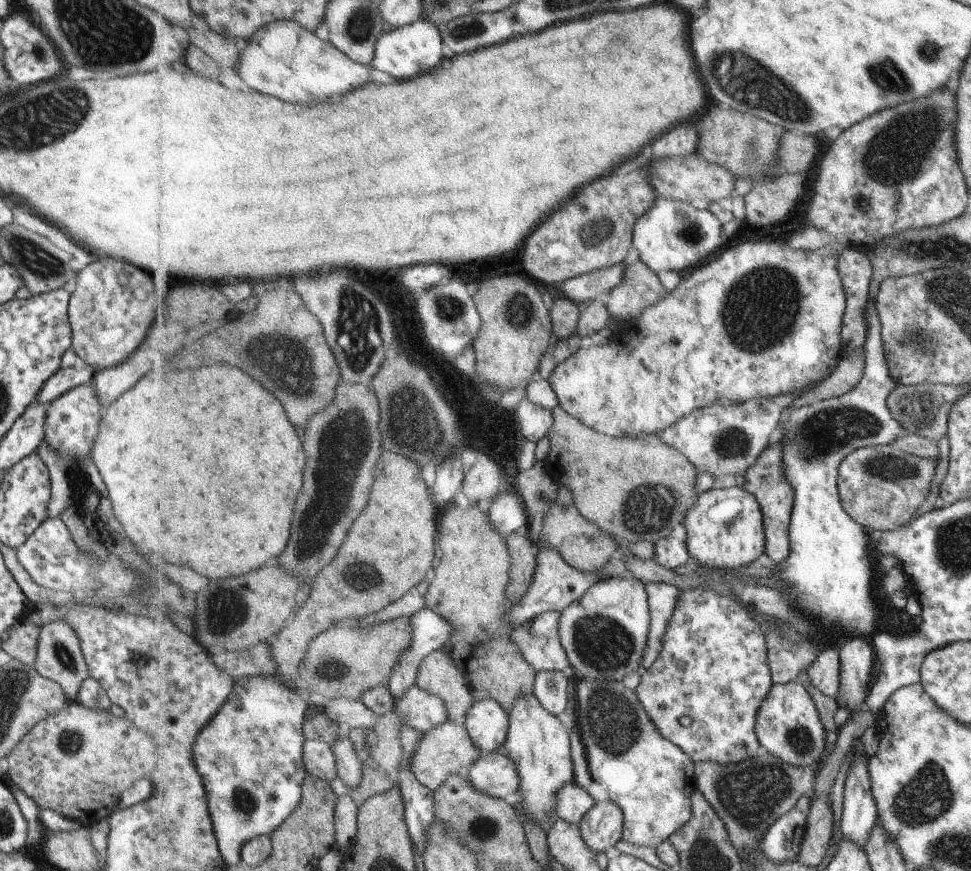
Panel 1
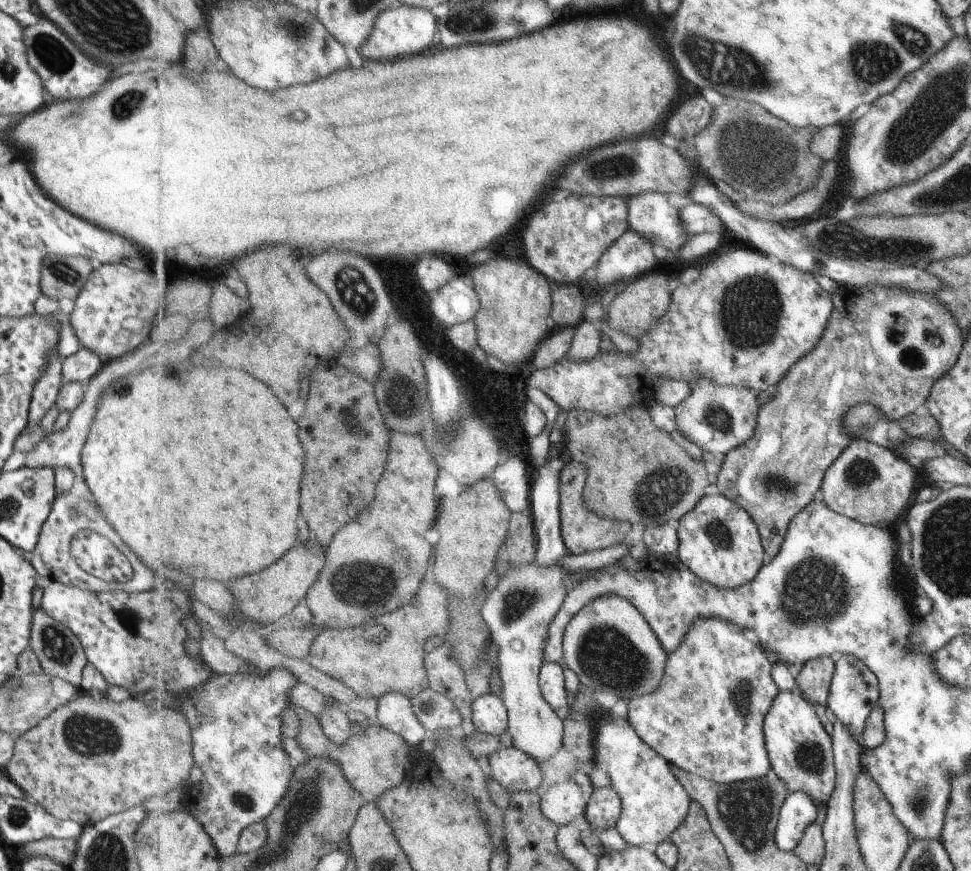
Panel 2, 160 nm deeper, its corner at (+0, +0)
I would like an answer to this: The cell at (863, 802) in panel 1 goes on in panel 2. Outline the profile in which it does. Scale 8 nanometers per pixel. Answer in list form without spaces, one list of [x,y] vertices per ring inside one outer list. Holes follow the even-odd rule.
[[[853,655],[839,657],[834,663],[833,683],[826,704],[836,719],[846,726],[858,745],[861,745],[860,736],[864,720],[876,705],[878,698],[878,678],[857,657]]]

